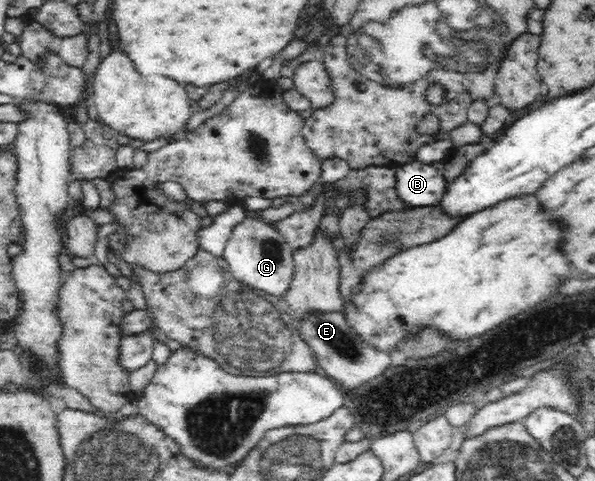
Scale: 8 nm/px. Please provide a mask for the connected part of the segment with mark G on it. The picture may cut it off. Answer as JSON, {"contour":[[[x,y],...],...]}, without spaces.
{"contour":[[[246,216],[232,229],[221,256],[236,280],[252,286],[254,290],[260,289],[264,293],[280,297],[289,289],[294,274],[292,251],[285,238],[269,223]]]}

